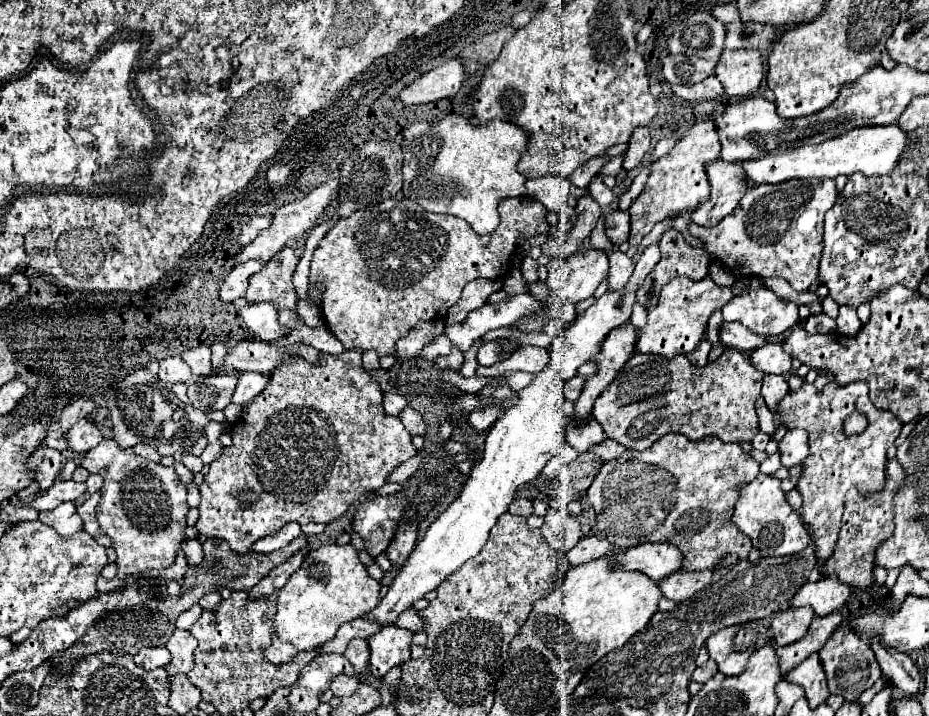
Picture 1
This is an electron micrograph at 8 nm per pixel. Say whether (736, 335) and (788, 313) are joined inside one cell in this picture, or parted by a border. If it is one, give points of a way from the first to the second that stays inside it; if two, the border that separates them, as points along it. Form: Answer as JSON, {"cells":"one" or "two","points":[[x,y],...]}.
{"cells":"two","points":[[724,321],[739,322],[740,325],[745,326],[748,330],[751,330],[756,334],[761,334],[762,336],[767,336],[771,339]]}

